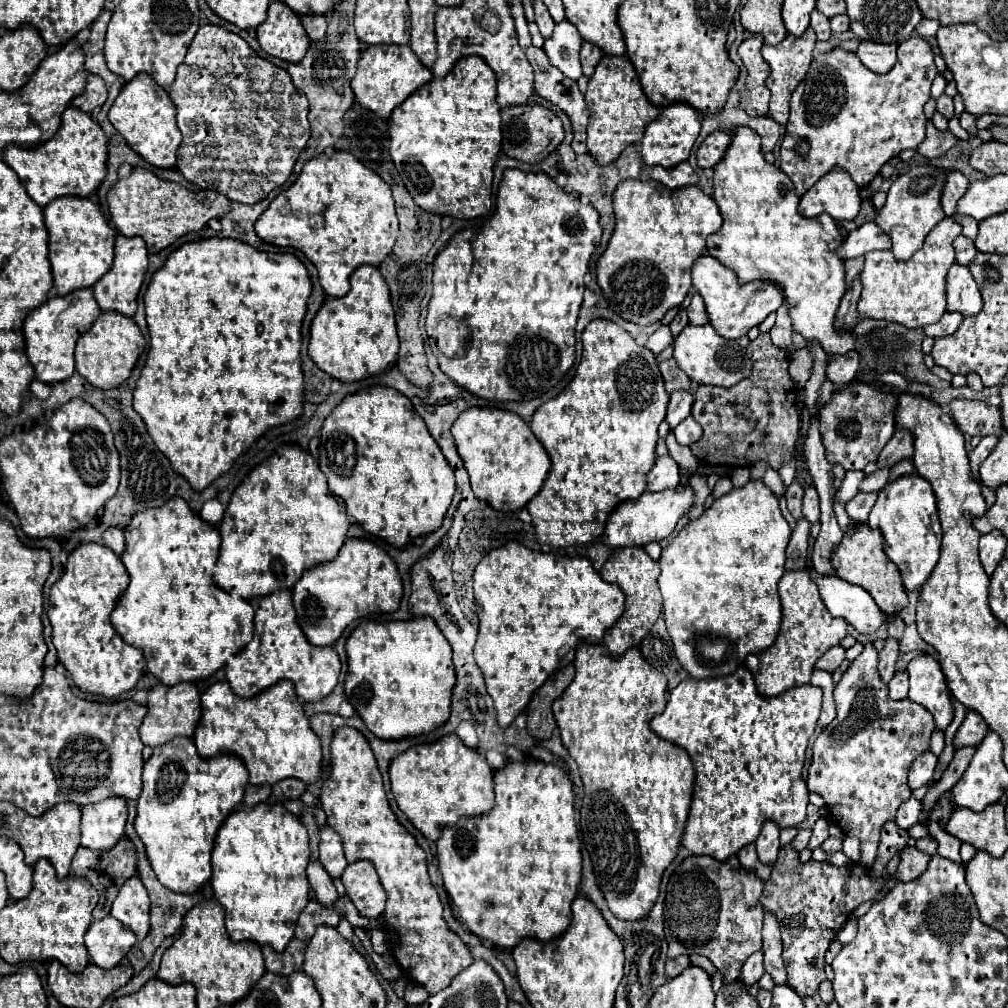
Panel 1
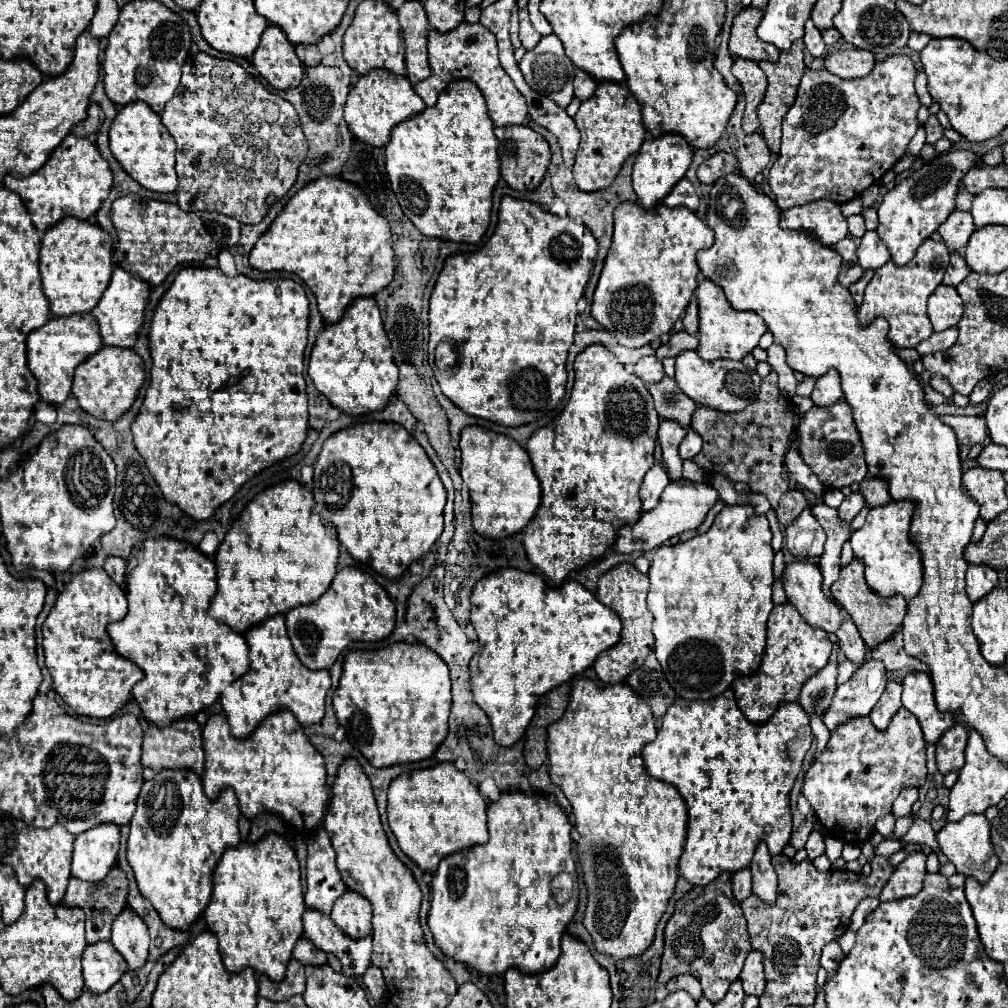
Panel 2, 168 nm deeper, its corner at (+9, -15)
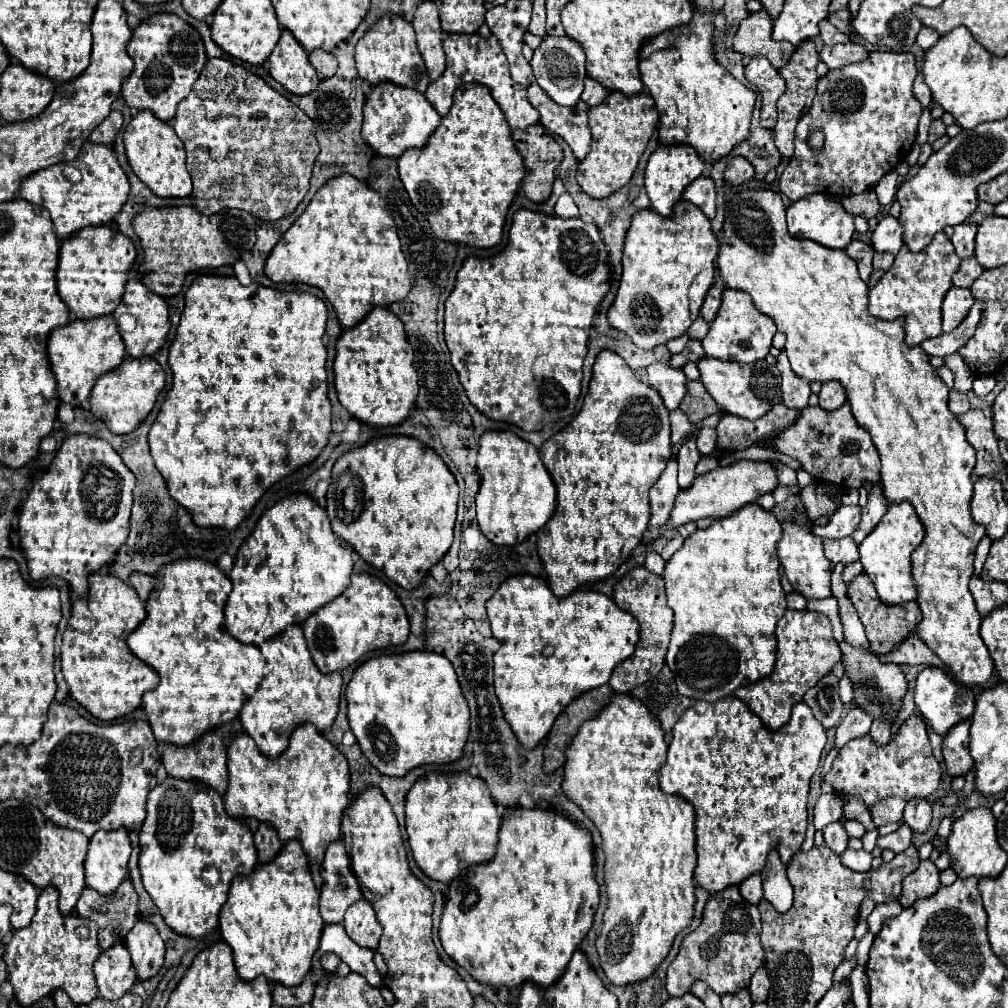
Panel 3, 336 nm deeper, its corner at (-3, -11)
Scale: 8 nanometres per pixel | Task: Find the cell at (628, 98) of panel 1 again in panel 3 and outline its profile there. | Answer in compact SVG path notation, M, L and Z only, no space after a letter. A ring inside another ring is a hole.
M610 92L606 100L588 110L590 114L590 130L592 130L592 150L578 164L576 182L580 188L594 198L606 198L626 186L638 166L642 152L658 124L658 110L650 96L636 94L626 98L624 94Z

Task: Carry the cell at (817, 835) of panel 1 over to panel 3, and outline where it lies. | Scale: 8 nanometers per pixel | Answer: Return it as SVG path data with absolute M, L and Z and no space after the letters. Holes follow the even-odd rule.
M832 822L828 824L824 830L824 842L836 852L836 854L842 854L848 846L848 834L844 830L844 824L842 822Z

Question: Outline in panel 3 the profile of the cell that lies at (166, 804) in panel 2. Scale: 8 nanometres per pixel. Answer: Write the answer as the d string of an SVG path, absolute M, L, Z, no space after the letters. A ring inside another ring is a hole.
M168 776L162 784L158 784L146 802L146 822L140 828L140 874L146 892L152 902L158 906L164 922L178 934L190 938L202 938L210 934L218 926L220 908L226 902L230 882L234 876L248 876L256 868L256 848L252 840L252 832L242 820L230 818L224 810L222 796L206 784L200 782L184 782ZM214 866L220 872L220 880L216 886L208 886L200 880L202 870Z

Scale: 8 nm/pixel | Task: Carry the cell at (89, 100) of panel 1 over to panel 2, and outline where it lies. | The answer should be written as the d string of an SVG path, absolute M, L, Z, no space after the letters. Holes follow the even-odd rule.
M90 104L90 106L88 106L88 116L86 116L86 120L78 122L78 124L72 128L72 134L78 134L78 136L94 134L94 132L100 128L102 120L104 120L104 112L100 110L100 106L98 106L98 104Z

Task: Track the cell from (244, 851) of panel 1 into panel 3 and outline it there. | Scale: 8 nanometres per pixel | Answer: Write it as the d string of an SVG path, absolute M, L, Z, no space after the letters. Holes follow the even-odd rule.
M298 840L284 844L282 852L270 864L266 864L266 868L260 868L258 864L250 876L236 876L228 892L228 900L220 910L220 932L234 950L236 972L242 980L250 982L256 976L266 976L274 984L302 984L304 976L312 968L312 956L318 950L324 928L324 920L318 910L318 898L320 894L314 886L312 876L308 874L308 860Z

